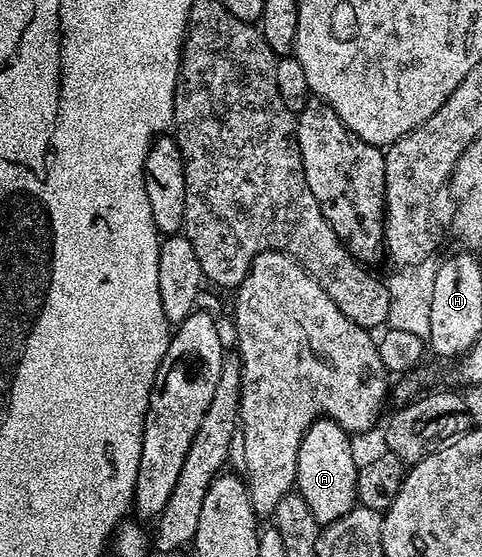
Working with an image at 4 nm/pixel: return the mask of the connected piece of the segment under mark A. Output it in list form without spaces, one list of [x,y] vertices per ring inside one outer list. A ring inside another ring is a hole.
[[[319,417],[308,427],[304,439],[300,443],[298,452],[298,480],[296,482],[296,492],[302,496],[304,503],[308,503],[308,511],[316,515],[319,523],[329,523],[348,515],[350,509],[355,508],[357,497],[357,471],[359,462],[354,462],[354,449],[350,446],[351,434],[340,428],[336,422],[328,420],[326,417]]]

